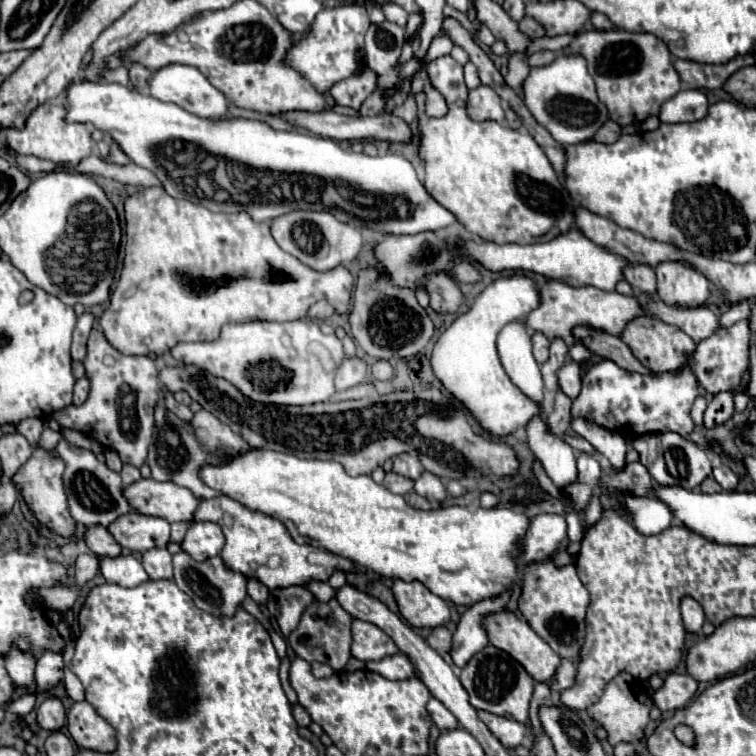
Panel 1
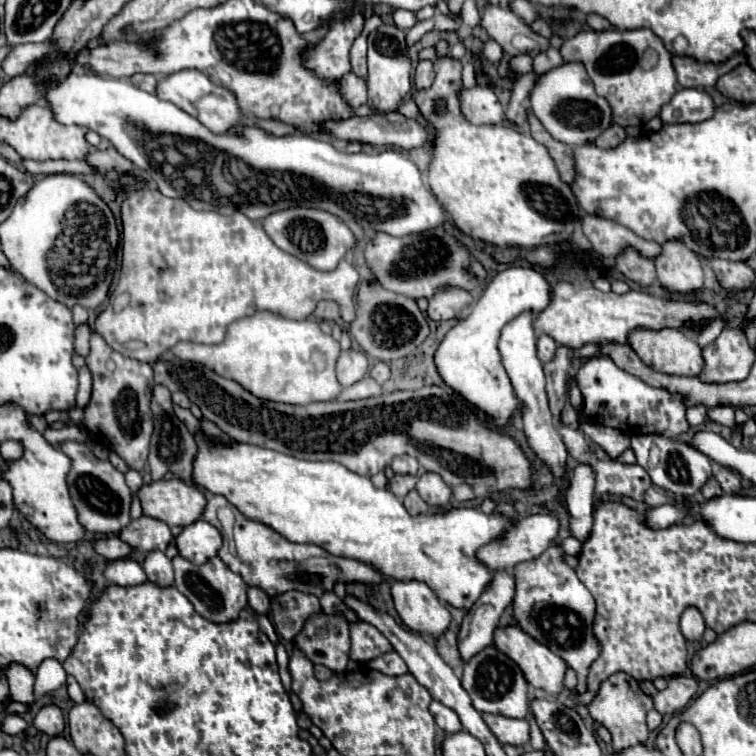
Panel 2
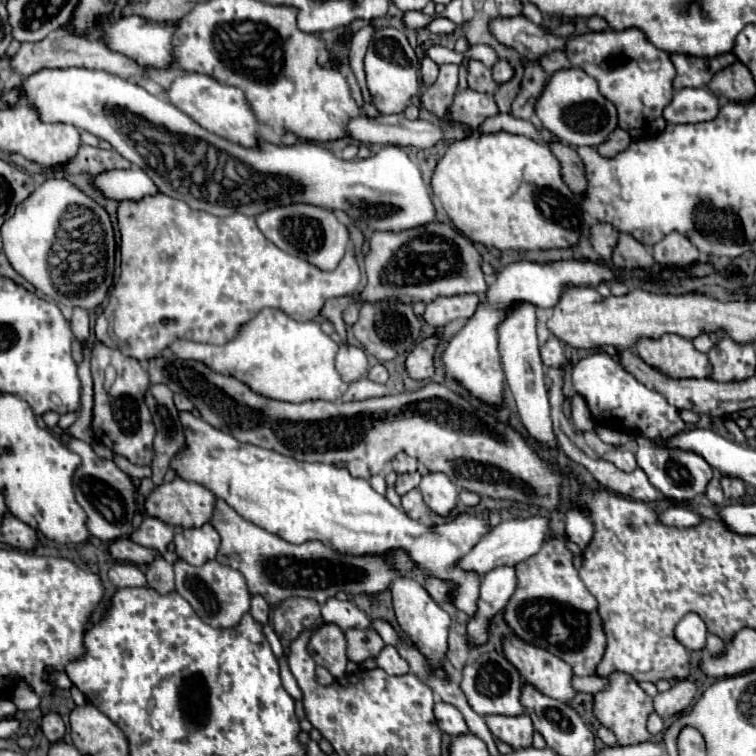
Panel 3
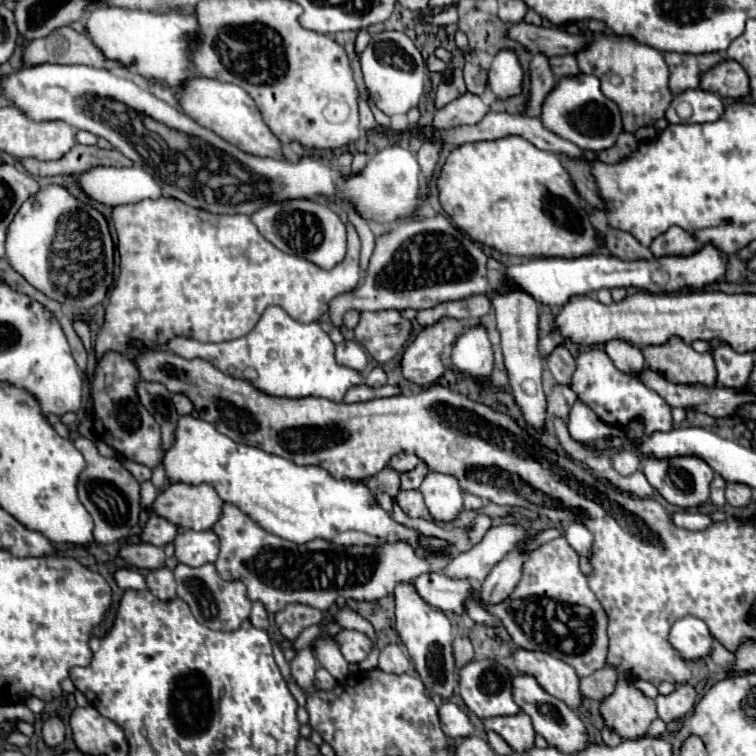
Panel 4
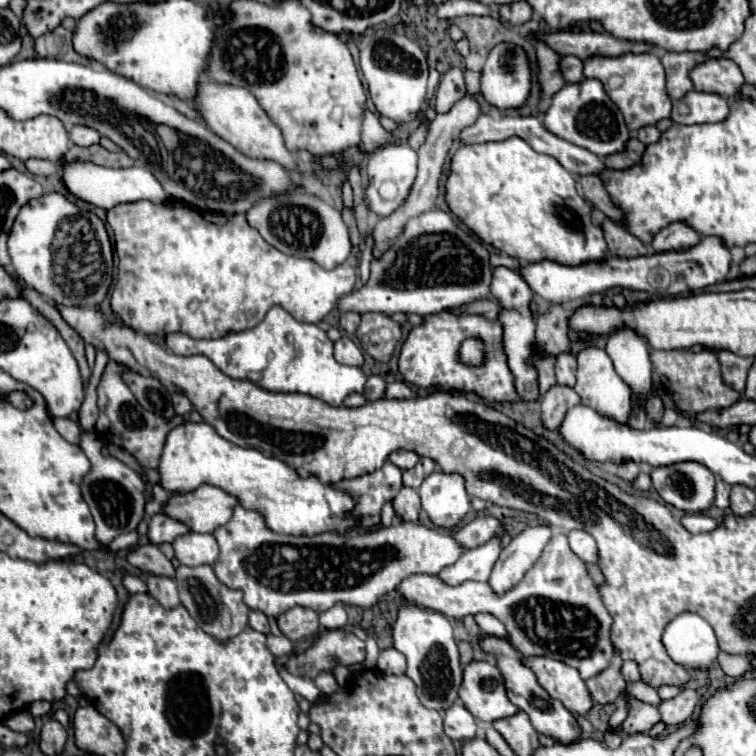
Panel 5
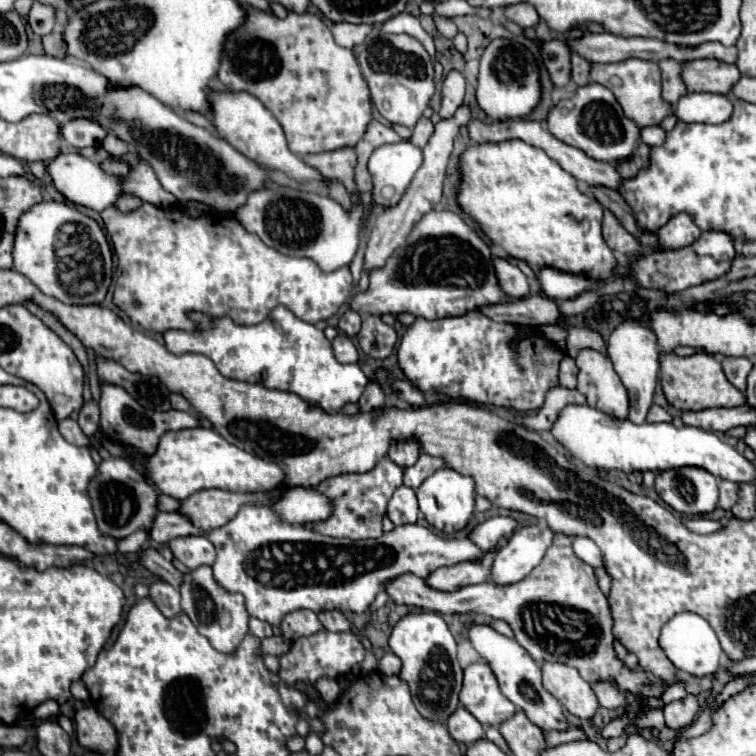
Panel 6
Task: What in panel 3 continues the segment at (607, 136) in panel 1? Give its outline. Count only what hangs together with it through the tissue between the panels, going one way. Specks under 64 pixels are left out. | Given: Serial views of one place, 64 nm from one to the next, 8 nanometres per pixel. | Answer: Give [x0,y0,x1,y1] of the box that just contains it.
[598,128,630,156]

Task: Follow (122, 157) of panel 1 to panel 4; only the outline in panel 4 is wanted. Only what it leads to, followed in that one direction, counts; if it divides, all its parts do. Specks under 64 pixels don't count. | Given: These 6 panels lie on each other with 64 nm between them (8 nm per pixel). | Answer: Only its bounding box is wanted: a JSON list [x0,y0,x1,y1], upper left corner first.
[18,144,130,176]

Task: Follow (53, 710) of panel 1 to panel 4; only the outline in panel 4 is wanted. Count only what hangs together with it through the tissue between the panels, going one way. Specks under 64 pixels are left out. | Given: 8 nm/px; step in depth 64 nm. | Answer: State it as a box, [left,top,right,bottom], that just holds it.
[42,718,64,746]

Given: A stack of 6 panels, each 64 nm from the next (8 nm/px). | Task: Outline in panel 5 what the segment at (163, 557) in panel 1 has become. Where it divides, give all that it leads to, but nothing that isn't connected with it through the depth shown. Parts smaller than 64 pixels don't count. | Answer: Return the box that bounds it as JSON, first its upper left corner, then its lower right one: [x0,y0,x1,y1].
[146,574,180,608]

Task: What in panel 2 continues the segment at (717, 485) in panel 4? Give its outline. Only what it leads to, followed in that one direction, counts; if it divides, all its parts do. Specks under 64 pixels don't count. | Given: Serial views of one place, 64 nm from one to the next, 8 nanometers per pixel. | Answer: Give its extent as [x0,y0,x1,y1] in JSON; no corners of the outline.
[700,476,722,498]

